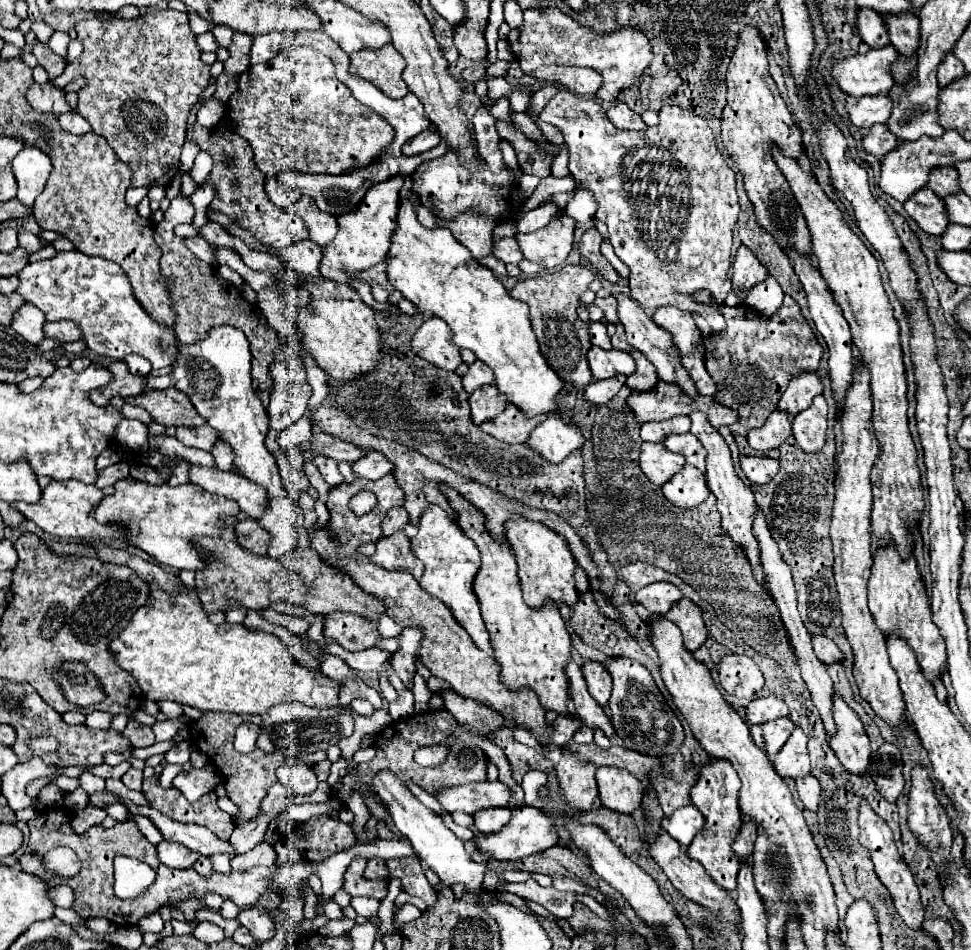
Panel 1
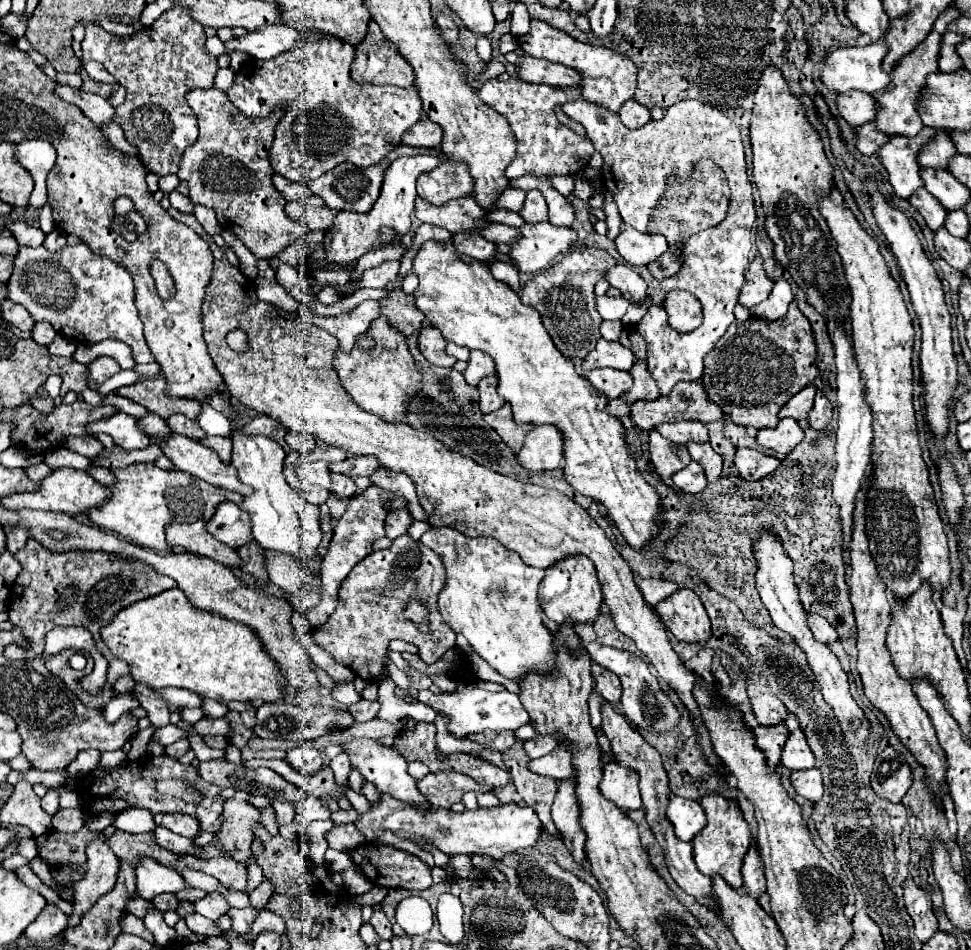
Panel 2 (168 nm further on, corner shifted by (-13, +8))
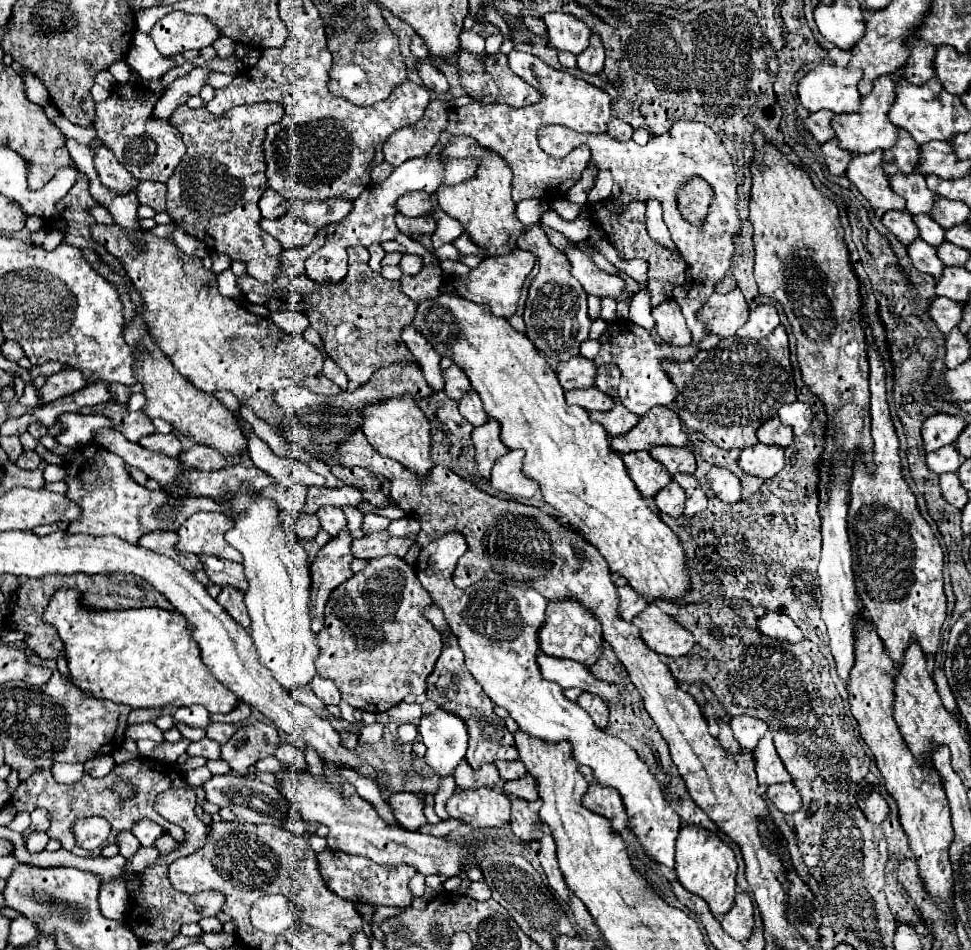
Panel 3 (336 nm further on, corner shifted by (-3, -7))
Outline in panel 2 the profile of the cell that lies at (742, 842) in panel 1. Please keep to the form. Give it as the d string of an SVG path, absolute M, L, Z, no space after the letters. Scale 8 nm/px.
M751 848L745 854L741 874L743 874L743 886L747 888L747 894L751 894L755 900L759 900L765 894L765 874L763 874L761 856L755 848Z

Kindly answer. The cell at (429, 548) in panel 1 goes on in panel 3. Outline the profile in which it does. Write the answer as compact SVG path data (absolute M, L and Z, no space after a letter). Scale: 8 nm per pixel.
M445 533L421 549L415 569L457 637L473 679L485 689L495 705L509 711L523 731L545 741L571 741L575 761L579 765L591 765L597 783L621 793L623 803L627 805L629 829L637 835L645 853L653 861L673 867L681 819L667 805L657 779L627 743L599 729L587 711L563 695L563 689L557 683L547 681L541 675L537 665L537 631L545 619L547 599L533 589L517 589L497 581L481 581L467 589L457 589L453 585L453 571L466 550L466 540L461 533Z

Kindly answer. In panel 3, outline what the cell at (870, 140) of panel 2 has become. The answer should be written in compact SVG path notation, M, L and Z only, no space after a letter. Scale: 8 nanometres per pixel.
M829 141L829 143L823 143L821 145L821 151L825 155L825 163L827 163L827 169L833 173L833 175L845 175L847 171L847 165L853 161L853 151L847 151L847 149L841 149L837 145L837 141Z

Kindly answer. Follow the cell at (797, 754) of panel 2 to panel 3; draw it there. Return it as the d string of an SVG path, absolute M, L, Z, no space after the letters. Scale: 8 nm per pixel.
M767 733L759 745L755 747L753 755L757 755L757 779L761 785L773 785L773 783L789 783L791 775L787 773L781 757L777 755L773 735Z

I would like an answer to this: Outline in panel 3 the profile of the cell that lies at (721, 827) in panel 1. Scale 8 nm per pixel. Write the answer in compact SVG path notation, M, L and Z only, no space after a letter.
M685 825L677 839L675 869L677 869L677 879L681 881L681 885L687 887L687 891L705 899L715 917L721 917L723 913L731 909L733 897L735 897L737 861L735 861L733 849L725 841L721 841L719 835L697 825Z

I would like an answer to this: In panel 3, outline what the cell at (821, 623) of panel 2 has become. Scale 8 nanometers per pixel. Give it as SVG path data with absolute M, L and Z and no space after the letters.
M767 613L767 615L759 617L759 629L765 635L785 641L785 643L797 643L797 641L805 639L801 629L793 623L793 619L787 615L779 615L779 613Z

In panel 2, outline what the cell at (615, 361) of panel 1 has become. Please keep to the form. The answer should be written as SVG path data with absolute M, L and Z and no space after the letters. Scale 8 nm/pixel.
M601 338L597 346L589 352L589 356L583 360L583 370L595 370L605 366L615 370L629 370L633 364L635 364L635 354L631 354L619 342L609 342Z

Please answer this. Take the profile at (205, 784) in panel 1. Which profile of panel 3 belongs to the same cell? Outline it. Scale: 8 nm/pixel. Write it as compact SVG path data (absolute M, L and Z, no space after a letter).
M213 775L209 781L203 783L207 801L219 805L219 807L229 807L239 821L243 823L267 823L267 825L275 825L275 827L285 827L291 813L293 813L293 805L289 803L289 799L285 799L285 795L281 795L279 789L261 783L257 779L239 779L233 775Z

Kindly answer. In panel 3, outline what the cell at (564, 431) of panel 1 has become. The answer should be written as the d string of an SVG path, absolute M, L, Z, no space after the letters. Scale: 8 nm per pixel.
M509 451L501 459L497 459L493 471L491 471L491 485L497 491L503 491L513 497L535 497L541 499L539 483L535 479L529 479L523 473L523 457L525 451Z

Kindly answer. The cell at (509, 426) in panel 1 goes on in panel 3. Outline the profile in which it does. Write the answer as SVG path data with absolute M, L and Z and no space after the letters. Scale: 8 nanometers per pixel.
M489 419L483 427L473 429L471 437L473 437L475 451L477 451L475 461L479 465L479 471L483 477L489 479L495 461L509 451L499 439L499 423L495 419Z

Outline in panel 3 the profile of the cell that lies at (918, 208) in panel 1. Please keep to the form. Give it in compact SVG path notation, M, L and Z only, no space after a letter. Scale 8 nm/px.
M887 211L881 217L883 225L891 229L891 233L897 235L897 239L905 245L913 243L919 237L917 225L913 221L913 215L909 215L909 211Z

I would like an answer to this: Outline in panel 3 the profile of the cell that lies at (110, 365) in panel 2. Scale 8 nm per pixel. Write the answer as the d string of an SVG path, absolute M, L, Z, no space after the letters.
M73 369L59 371L51 377L47 377L47 383L39 389L39 397L43 397L45 401L51 403L51 401L57 401L61 397L81 391L85 385L87 385L87 381L81 371L77 371L77 369L75 371Z

